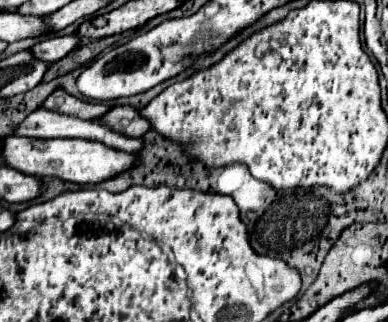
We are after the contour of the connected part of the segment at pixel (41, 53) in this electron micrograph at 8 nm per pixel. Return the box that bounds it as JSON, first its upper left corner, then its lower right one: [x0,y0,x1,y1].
[31,36,79,62]

